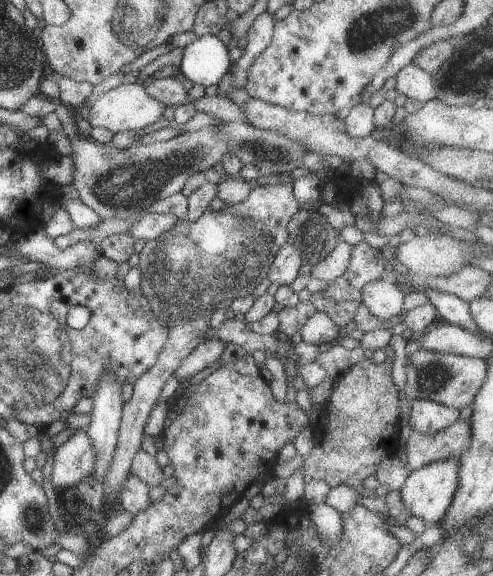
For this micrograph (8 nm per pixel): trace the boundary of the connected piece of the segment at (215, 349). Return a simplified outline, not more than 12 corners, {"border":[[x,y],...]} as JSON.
{"border":[[227,342],[199,343],[174,371],[178,380],[220,359]]}

